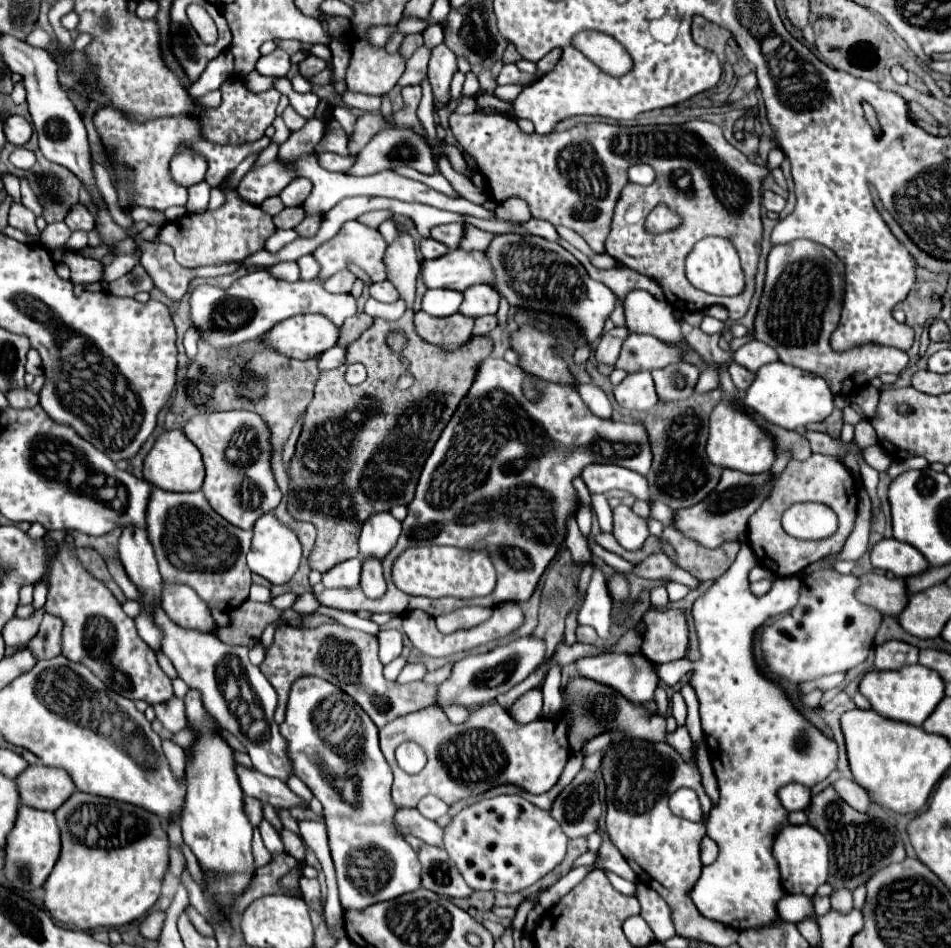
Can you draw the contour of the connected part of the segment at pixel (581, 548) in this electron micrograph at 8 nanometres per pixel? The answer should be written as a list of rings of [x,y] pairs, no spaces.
[[[571,517],[567,525],[569,525],[569,531],[567,531],[565,545],[567,545],[567,549],[571,551],[575,563],[583,563],[583,557],[589,557],[589,543],[587,543],[587,539],[581,535],[575,517]]]

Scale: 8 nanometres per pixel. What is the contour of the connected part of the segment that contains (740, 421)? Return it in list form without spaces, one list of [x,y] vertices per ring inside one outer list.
[[[723,391],[723,393],[725,395],[723,395],[721,403],[711,413],[709,437],[707,437],[707,457],[711,459],[711,463],[715,463],[719,467],[735,469],[735,471],[741,471],[747,475],[757,475],[757,473],[769,471],[775,461],[771,439],[761,431],[761,427],[751,417],[747,417],[741,411],[735,411],[731,407],[733,391]]]

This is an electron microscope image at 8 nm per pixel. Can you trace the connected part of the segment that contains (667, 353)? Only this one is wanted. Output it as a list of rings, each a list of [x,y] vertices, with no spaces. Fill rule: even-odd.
[[[631,333],[621,347],[621,355],[615,363],[615,369],[623,369],[627,373],[653,371],[677,361],[679,351],[675,347],[667,347],[665,343],[651,335]]]

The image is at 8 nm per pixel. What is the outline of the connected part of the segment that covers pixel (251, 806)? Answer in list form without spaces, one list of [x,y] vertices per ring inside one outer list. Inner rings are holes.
[[[245,797],[243,799],[243,811],[245,811],[247,819],[251,821],[251,825],[257,827],[259,821],[261,821],[261,817],[263,817],[263,813],[261,813],[261,801],[259,799],[251,799],[251,797]]]

